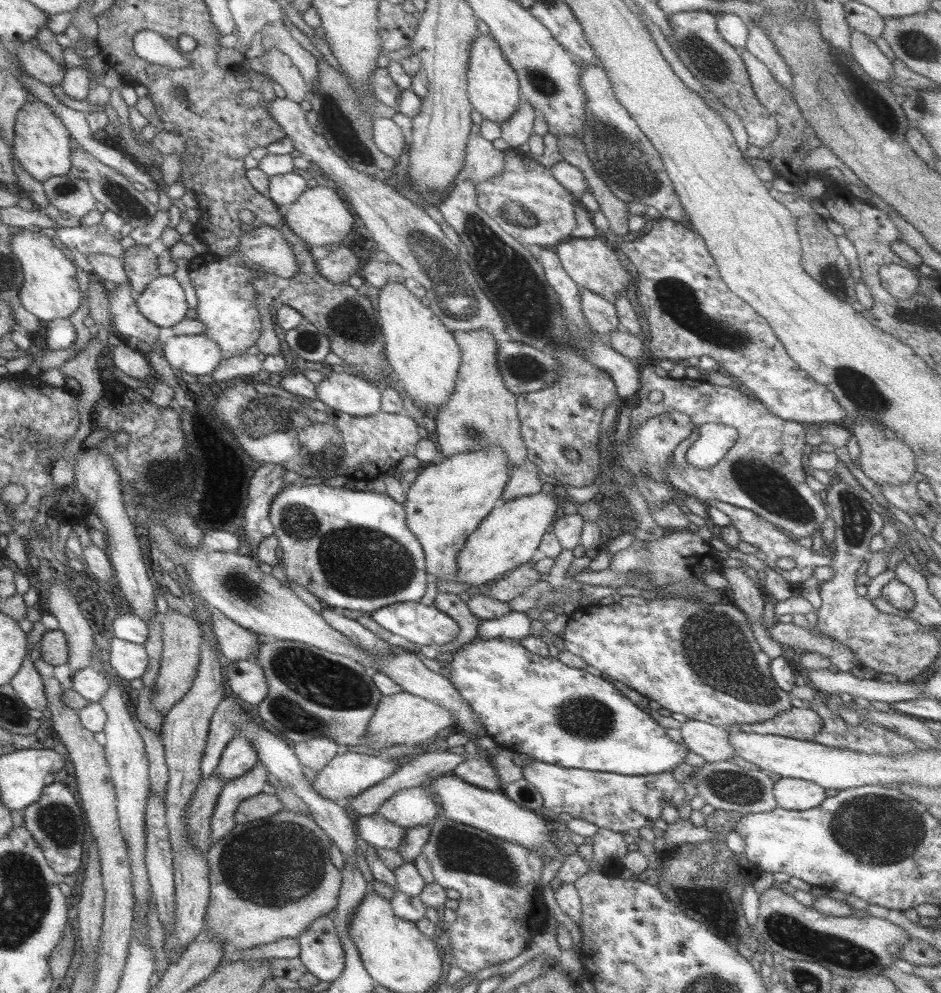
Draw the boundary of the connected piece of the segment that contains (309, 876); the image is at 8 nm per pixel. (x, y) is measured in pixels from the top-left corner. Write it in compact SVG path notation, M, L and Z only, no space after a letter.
M281 811L276 814L251 820L244 824L237 824L226 836L219 838L214 842L211 849L205 853L206 860L210 864L208 880L210 880L210 903L206 907L206 928L208 932L216 934L224 942L224 951L246 950L247 948L256 948L264 944L270 944L280 938L297 938L298 935L306 931L310 923L322 917L328 916L328 912L338 907L338 893L342 887L341 871L338 870L332 860L330 860L329 847L332 846L328 839L328 834L324 832L315 822L311 815L298 812Z

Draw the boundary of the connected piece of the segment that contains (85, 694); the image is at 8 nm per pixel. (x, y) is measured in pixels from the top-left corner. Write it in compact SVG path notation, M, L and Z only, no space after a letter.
M96 666L81 668L72 675L70 688L78 692L89 703L98 703L104 691L108 689L108 678L103 670L98 670Z

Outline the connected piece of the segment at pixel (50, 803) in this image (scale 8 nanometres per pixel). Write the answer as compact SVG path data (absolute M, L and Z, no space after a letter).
M51 783L44 787L38 801L24 810L24 828L30 832L43 851L50 868L62 878L83 870L84 837L86 834L85 813L81 811L74 794L64 783Z

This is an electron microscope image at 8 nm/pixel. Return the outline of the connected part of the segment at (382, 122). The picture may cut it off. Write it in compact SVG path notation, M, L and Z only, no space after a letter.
M374 118L373 142L376 148L385 156L398 161L404 152L406 140L401 129L388 118Z

